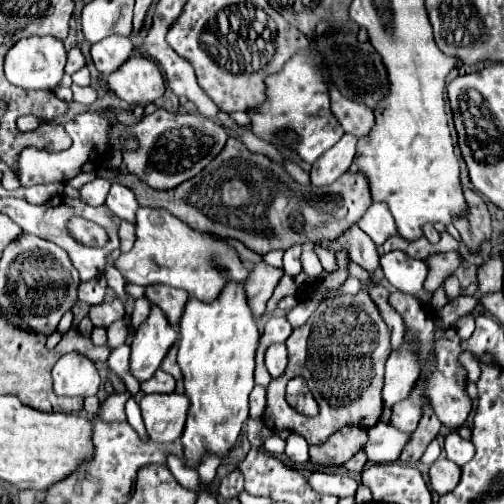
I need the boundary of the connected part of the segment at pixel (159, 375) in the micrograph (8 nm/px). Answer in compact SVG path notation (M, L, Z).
M158 369L152 379L140 383L140 389L142 389L142 393L172 393L174 379L168 373L164 373L162 369Z

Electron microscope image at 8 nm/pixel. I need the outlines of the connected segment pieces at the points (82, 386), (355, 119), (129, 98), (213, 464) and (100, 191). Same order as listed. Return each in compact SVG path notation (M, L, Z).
M66 353L52 369L54 393L60 397L88 397L96 395L100 375L94 363L80 353Z
M332 83L328 85L328 93L330 93L330 111L342 125L342 129L356 137L368 137L374 127L372 109L346 99Z
M132 55L120 69L108 75L110 89L132 105L146 105L164 95L166 85L152 59Z
M208 457L208 461L204 461L204 465L198 465L198 467L196 467L198 473L200 473L200 481L202 481L204 485L208 485L208 483L214 481L218 465L220 465L220 461L216 461L216 457Z
M94 179L90 183L86 183L82 189L80 189L80 201L92 205L92 207L98 207L98 205L104 205L104 199L108 195L108 189L110 189L112 181L108 179Z

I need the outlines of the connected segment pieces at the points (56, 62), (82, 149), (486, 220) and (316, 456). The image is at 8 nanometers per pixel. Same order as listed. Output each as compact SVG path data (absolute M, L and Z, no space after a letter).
M28 37L20 39L6 55L4 73L12 85L22 89L56 89L62 81L66 65L64 43L56 37Z
M82 113L66 123L66 131L72 137L70 149L60 153L50 153L50 151L40 151L36 147L24 147L14 165L20 185L30 187L40 183L56 183L56 181L64 183L76 177L84 167L94 167L96 163L92 161L92 151L96 151L96 141L108 141L108 129L110 125L100 113Z
M464 189L464 197L466 197L466 215L458 217L454 215L454 227L458 229L462 241L470 247L470 249L478 249L478 245L486 239L490 239L492 227L490 227L490 213L488 207L484 203L484 199L470 191Z
M344 427L344 429L336 431L324 445L310 447L310 461L314 465L336 465L336 467L340 467L356 451L360 451L366 441L368 441L366 429Z

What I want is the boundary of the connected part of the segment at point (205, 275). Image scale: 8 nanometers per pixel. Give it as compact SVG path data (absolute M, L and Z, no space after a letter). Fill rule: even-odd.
M140 207L136 213L136 243L132 251L120 255L118 271L134 285L168 285L188 291L202 303L214 301L228 283L244 283L250 269L244 267L238 251L222 237L192 229L182 219L162 207Z

